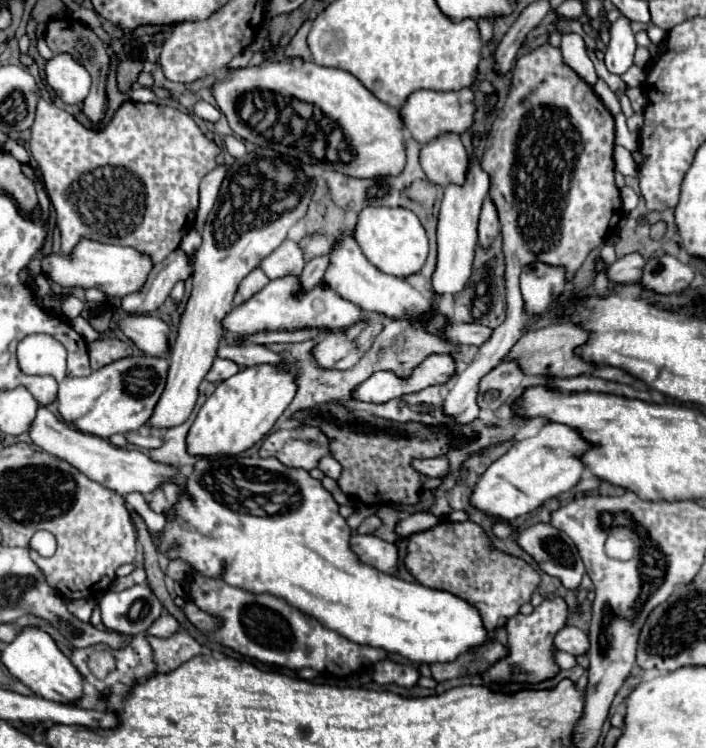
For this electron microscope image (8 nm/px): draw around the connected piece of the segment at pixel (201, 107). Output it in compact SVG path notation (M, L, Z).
M197 101L197 103L195 103L193 113L195 113L199 119L209 121L209 123L219 121L219 117L221 117L221 111L219 111L217 107L213 107L213 105L209 105L209 103L205 103L205 101Z

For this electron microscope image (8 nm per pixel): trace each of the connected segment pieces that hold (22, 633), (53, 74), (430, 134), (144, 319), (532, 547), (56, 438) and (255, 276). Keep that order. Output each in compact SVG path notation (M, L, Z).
M31 625L21 627L17 637L11 643L5 643L1 649L1 663L9 669L9 673L27 685L33 693L41 695L43 699L57 701L57 703L71 703L83 695L83 677L75 669L75 665L61 653L49 633Z
M57 53L45 63L45 81L67 105L81 103L91 87L87 69L69 53Z
M419 89L413 91L405 105L399 109L403 127L409 131L409 135L413 139L417 139L419 143L431 141L433 137L453 131L453 133L465 133L467 129L471 129L473 125L473 113L475 113L475 105L473 105L473 91L471 89L461 89L461 91L427 91L427 89Z
M125 315L117 321L129 341L133 341L143 353L153 357L165 357L169 351L171 329L165 321L151 315Z
M535 523L535 525L527 527L527 529L523 529L519 533L519 537L517 537L517 545L539 563L541 571L545 571L551 577L557 577L565 589L569 589L569 591L579 589L581 577L585 573L583 561L577 555L577 547L573 545L573 541L565 533L555 529L551 523Z
M45 407L37 411L37 421L33 423L33 429L29 431L29 435L31 435L33 445L37 445L39 449L69 461L73 467L77 467L81 473L85 473L89 479L93 479L121 495L135 493L135 491L143 493L143 495L151 495L153 489L163 485L163 481L167 481L167 479L175 479L177 485L185 483L185 477L179 473L177 467L165 465L165 463L155 463L137 449L119 449L119 447L111 445L107 439L81 433L81 431L73 429L71 425L65 425L55 413L51 413Z
M255 267L255 269L239 283L239 289L237 289L235 297L233 297L233 303L235 303L235 305L241 305L241 301L247 301L249 297L253 297L253 293L261 291L267 283L269 283L267 275L261 271L261 267Z

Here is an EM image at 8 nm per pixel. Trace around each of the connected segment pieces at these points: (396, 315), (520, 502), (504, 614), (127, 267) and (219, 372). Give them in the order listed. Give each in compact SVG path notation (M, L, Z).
M309 233L299 241L299 247L303 251L305 261L311 261L319 255L327 255L329 267L323 275L323 283L335 293L339 293L343 299L359 305L367 313L381 313L389 319L409 319L417 317L417 313L427 313L431 309L431 301L423 297L417 289L413 289L407 283L407 279L387 275L379 271L375 265L371 265L351 235L341 235L333 247L331 237L323 233Z
M547 423L535 437L515 441L513 447L487 467L481 479L475 483L469 505L489 515L493 521L513 521L541 507L545 501L569 491L581 479L585 465L579 457L589 445L581 441L581 435L567 425Z
M441 521L433 529L415 533L409 537L407 551L405 567L417 577L417 581L431 589L449 591L469 605L475 605L487 631L503 627L513 615L517 615L519 607L529 603L539 585L539 575L531 565L493 549L485 531L471 521Z
M83 237L75 245L71 255L49 253L41 261L41 269L49 277L49 281L61 285L63 289L97 287L111 297L125 297L129 293L139 291L145 285L145 279L147 279L151 267L153 267L153 263L149 261L149 257L137 253L135 249L121 247L121 245L99 243L99 241L93 241L93 239L87 239L87 237Z
M215 359L213 361L213 367L209 369L209 373L205 375L207 381L213 381L213 383L221 383L225 379L229 379L233 373L237 373L239 367L233 363L233 361L225 361L225 359Z

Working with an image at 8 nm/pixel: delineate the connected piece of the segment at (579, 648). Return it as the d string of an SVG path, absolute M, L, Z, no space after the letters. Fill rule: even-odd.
M567 625L555 637L555 647L571 655L589 655L589 635L577 627Z

